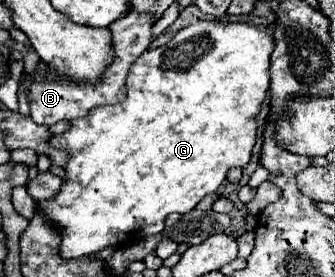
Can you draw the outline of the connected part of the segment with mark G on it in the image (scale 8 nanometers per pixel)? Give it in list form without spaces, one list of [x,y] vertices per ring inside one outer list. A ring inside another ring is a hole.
[[[200,20],[192,26],[186,26],[176,32],[176,36],[158,48],[146,50],[132,66],[126,78],[126,98],[120,104],[114,106],[98,106],[88,114],[88,118],[78,118],[72,122],[72,128],[66,130],[64,134],[54,136],[50,142],[56,148],[68,150],[70,152],[70,162],[66,164],[66,184],[60,188],[58,196],[54,200],[44,200],[38,202],[38,212],[46,212],[50,222],[60,226],[62,230],[62,244],[60,244],[60,254],[62,258],[80,258],[88,256],[94,252],[104,250],[106,246],[120,246],[126,242],[126,238],[146,238],[152,234],[158,234],[164,228],[164,220],[168,214],[178,212],[186,214],[196,204],[208,196],[218,192],[218,188],[224,184],[228,170],[232,168],[244,168],[250,162],[252,148],[256,142],[256,116],[260,114],[262,102],[266,100],[266,92],[270,88],[270,54],[274,50],[274,38],[272,38],[272,28],[274,24],[268,26],[254,26],[246,22],[220,22],[220,20]]]

